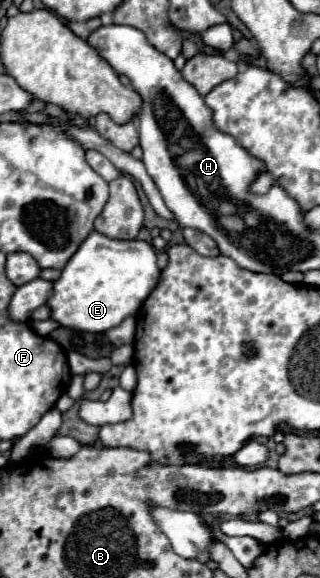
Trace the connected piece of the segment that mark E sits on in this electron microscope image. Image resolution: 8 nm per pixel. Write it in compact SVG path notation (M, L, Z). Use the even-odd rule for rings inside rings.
M90 232L78 252L66 262L58 280L52 282L52 296L46 300L50 318L62 328L82 332L108 332L124 318L134 316L160 280L156 252L142 240L114 240Z

